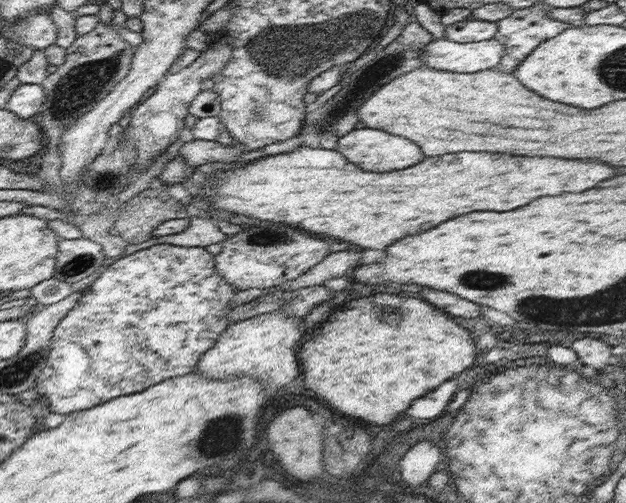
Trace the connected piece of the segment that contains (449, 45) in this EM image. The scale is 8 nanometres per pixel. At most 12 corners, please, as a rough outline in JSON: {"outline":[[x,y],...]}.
{"outline":[[494,37],[459,43],[433,38],[427,68],[455,73],[495,69],[504,45]]}

